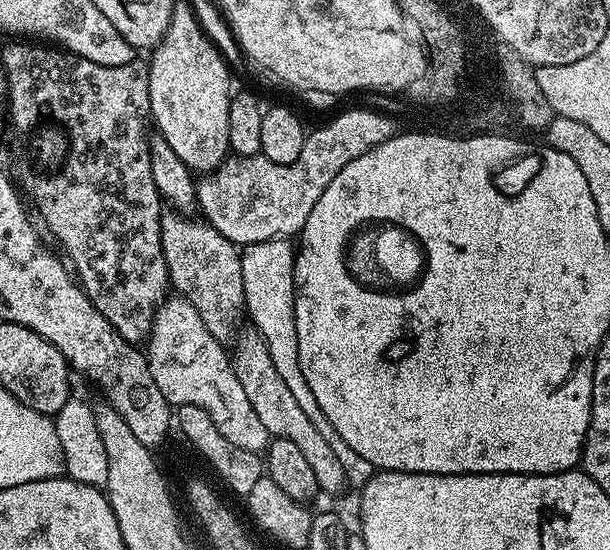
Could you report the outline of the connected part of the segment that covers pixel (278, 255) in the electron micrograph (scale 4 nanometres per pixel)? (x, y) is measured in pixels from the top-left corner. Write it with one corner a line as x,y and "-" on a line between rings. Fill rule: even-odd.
278,238
267,242
246,244
240,249
241,269
243,270
243,294
245,295
244,311
253,319
252,327
267,342
267,350
271,353
271,362
275,362
275,370
287,382
287,390
299,402
303,414
315,422
315,430
331,442
331,450
335,450
335,458
339,458
339,466
343,466
345,479
350,485
360,486
375,474
374,466
367,458
359,458
337,431
327,422
323,410
319,410
319,402
315,402
315,394
311,394
311,386
303,379
303,370
299,370
299,334
295,330
295,290
293,289
293,271
295,270
295,248
288,239

